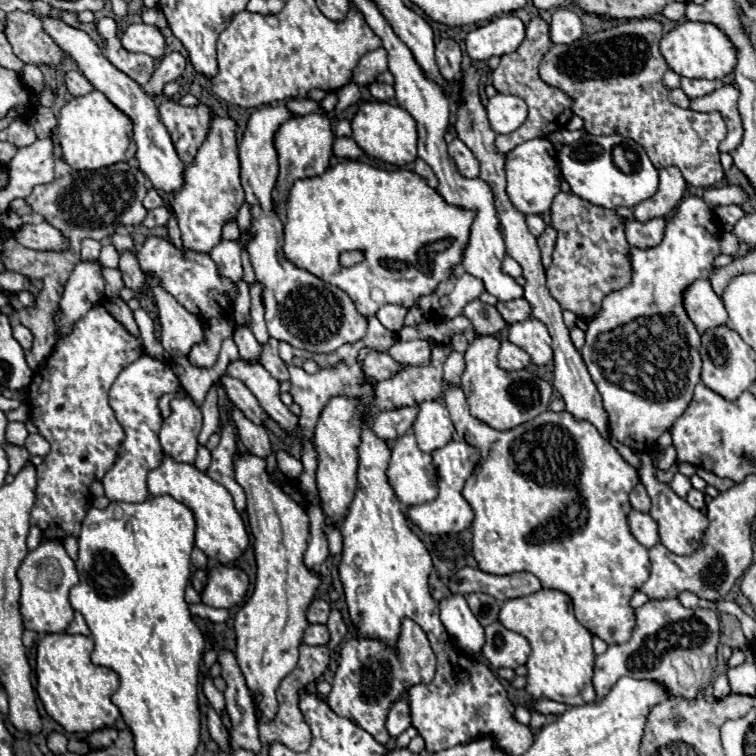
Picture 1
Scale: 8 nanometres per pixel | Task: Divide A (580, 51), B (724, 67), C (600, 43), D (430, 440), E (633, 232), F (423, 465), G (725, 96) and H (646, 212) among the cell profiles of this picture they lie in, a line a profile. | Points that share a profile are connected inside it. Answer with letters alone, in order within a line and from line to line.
A C
B
D
E
F
G
H

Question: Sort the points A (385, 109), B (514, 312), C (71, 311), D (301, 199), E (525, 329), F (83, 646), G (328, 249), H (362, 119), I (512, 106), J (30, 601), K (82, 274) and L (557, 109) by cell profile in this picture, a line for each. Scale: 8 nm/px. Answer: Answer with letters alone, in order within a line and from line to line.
A H
B
C K
D G
E
F
I
J
L

